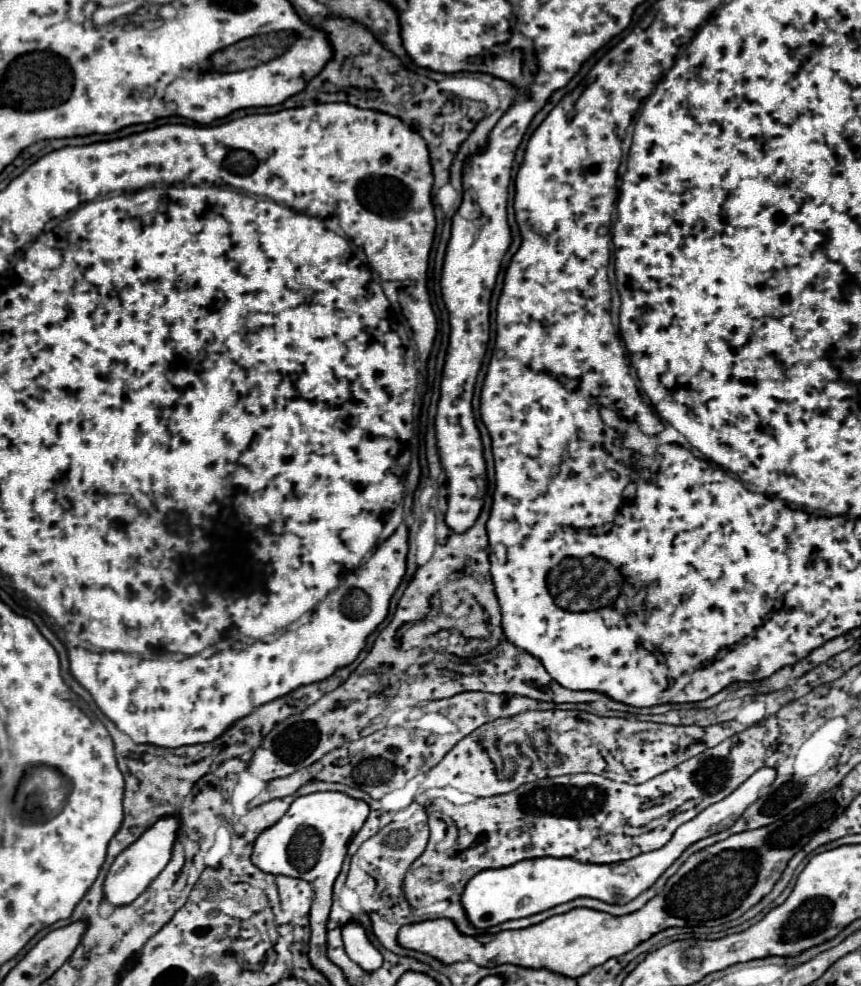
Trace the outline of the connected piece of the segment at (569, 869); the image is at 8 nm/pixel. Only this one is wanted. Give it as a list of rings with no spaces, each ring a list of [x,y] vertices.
[[[761,768],[753,776],[749,776],[733,794],[723,798],[721,802],[705,808],[693,820],[681,824],[673,838],[659,850],[639,854],[635,858],[615,862],[615,864],[583,864],[575,862],[575,858],[531,858],[527,862],[517,862],[515,866],[497,868],[497,870],[483,870],[469,880],[463,892],[463,908],[467,918],[475,928],[489,928],[513,918],[525,918],[543,910],[549,910],[557,904],[571,902],[579,896],[597,898],[609,904],[625,904],[637,898],[641,892],[651,888],[657,878],[685,852],[687,846],[693,842],[727,830],[735,824],[735,820],[745,812],[749,804],[759,798],[759,790],[771,786],[777,778],[775,768]]]

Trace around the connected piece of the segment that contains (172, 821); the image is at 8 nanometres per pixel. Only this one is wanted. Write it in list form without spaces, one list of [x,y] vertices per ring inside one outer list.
[[[167,814],[167,816],[159,818],[159,822],[149,826],[137,842],[133,842],[127,850],[123,850],[115,858],[115,862],[107,874],[105,902],[109,902],[111,906],[123,906],[123,904],[133,902],[171,860],[171,850],[173,850],[177,832],[179,832],[179,816]]]

